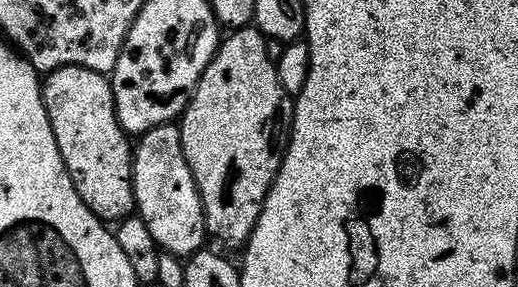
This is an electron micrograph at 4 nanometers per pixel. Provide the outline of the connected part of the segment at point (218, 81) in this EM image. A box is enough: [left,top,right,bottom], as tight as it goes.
[179,27,294,246]

